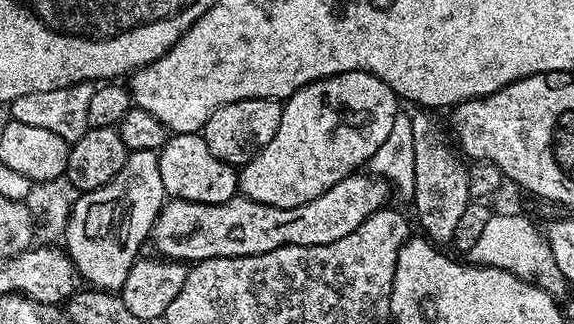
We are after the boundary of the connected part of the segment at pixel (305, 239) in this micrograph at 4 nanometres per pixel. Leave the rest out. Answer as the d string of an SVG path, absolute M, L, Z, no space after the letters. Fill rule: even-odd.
M363 171L341 179L325 195L317 195L301 207L269 207L237 195L220 205L206 205L171 199L164 204L155 221L153 242L156 254L173 261L194 263L214 257L248 257L265 251L277 251L286 245L324 245L337 243L351 231L357 231L365 219L388 204L388 182Z

